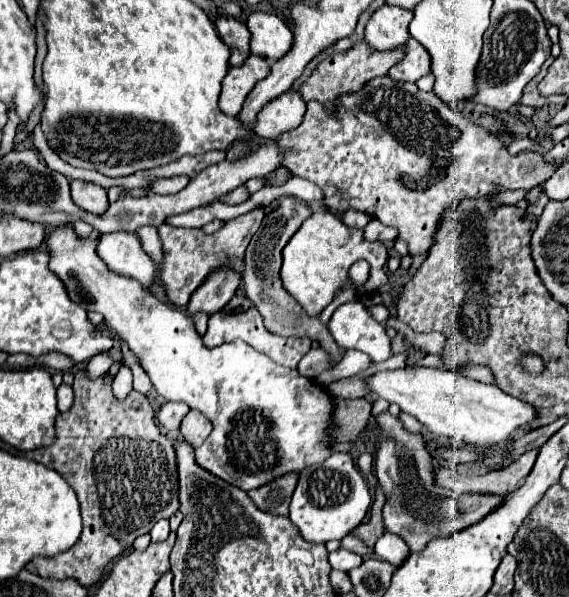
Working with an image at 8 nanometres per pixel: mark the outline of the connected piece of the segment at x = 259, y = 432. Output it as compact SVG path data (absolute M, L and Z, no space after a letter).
M60 226L52 230L46 236L46 246L50 254L48 268L60 278L60 282L64 282L72 302L84 306L86 310L100 312L104 316L104 322L140 358L140 364L148 372L156 392L162 398L186 402L190 408L196 408L204 416L208 416L214 430L204 440L204 444L194 450L194 458L200 468L248 492L256 486L268 484L272 478L278 478L280 474L292 470L302 472L308 464L318 464L324 458L328 458L328 454L332 454L332 450L328 448L328 430L332 424L330 414L334 406L330 394L320 384L300 376L298 370L284 368L272 362L266 354L256 352L252 346L240 340L218 348L204 348L202 338L194 330L192 318L188 318L184 310L166 306L138 280L112 272L100 260L100 256L96 254L98 240L100 236L96 234L80 238L72 230L72 226Z

